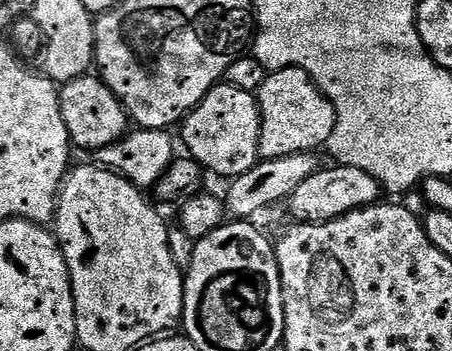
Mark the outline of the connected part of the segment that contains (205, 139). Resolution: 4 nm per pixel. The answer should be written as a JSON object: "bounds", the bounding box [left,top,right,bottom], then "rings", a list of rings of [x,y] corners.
{"bounds":[180,83,262,179],"rings":[[[219,83],[212,87],[212,91],[208,91],[208,95],[204,95],[204,99],[189,113],[186,120],[181,122],[180,130],[182,129],[182,141],[186,144],[185,152],[197,161],[203,170],[210,172],[211,169],[218,177],[233,179],[252,171],[252,167],[258,165],[261,126],[262,116],[258,110],[257,96],[248,91],[240,91],[240,87]]]}

